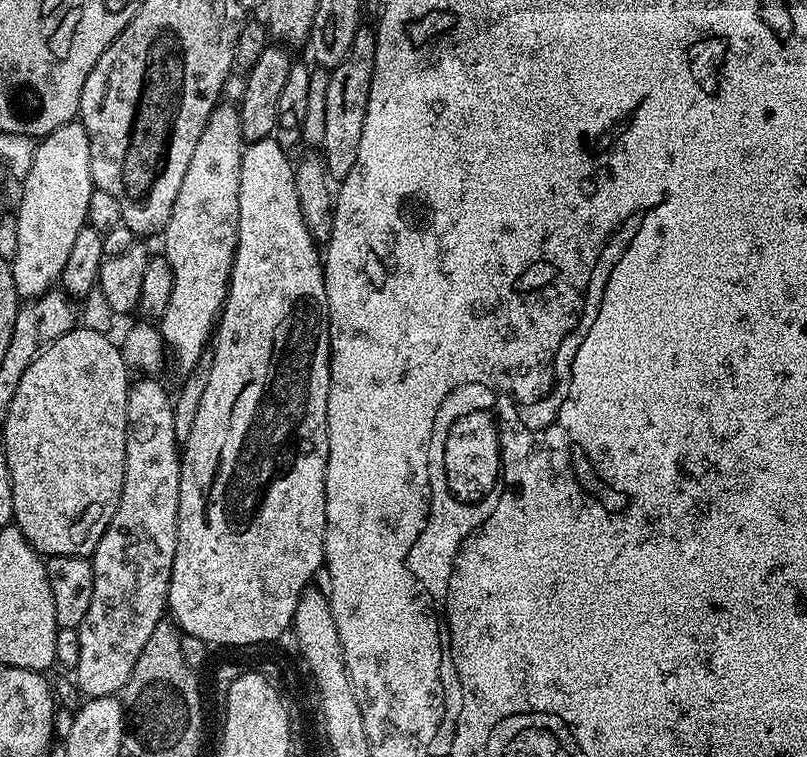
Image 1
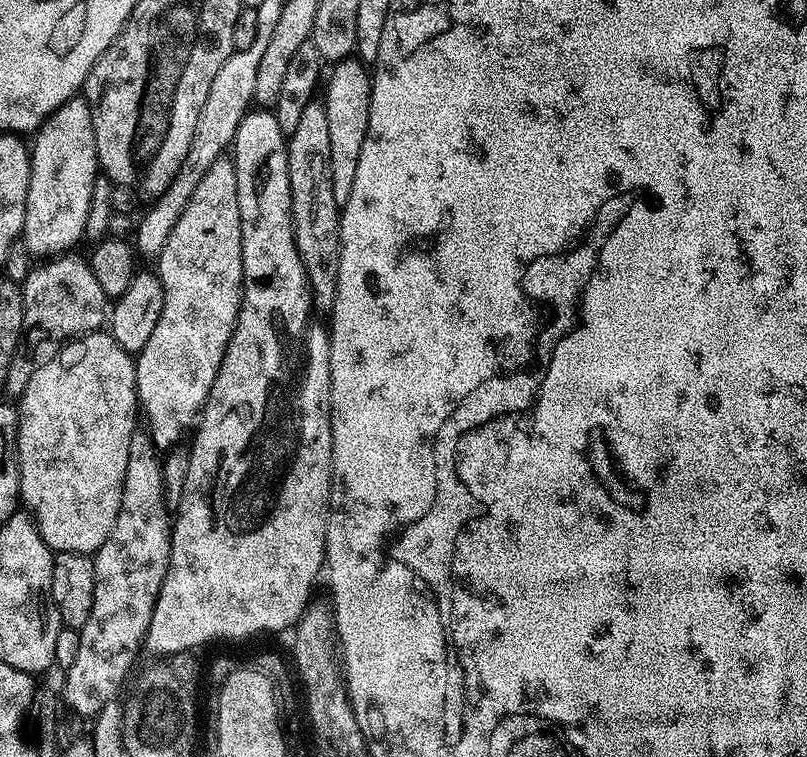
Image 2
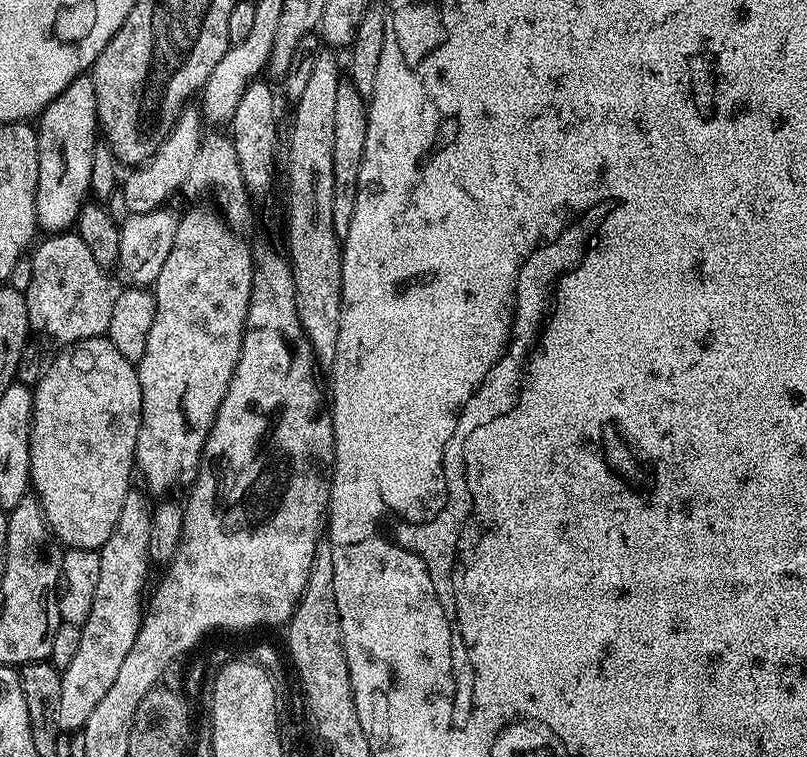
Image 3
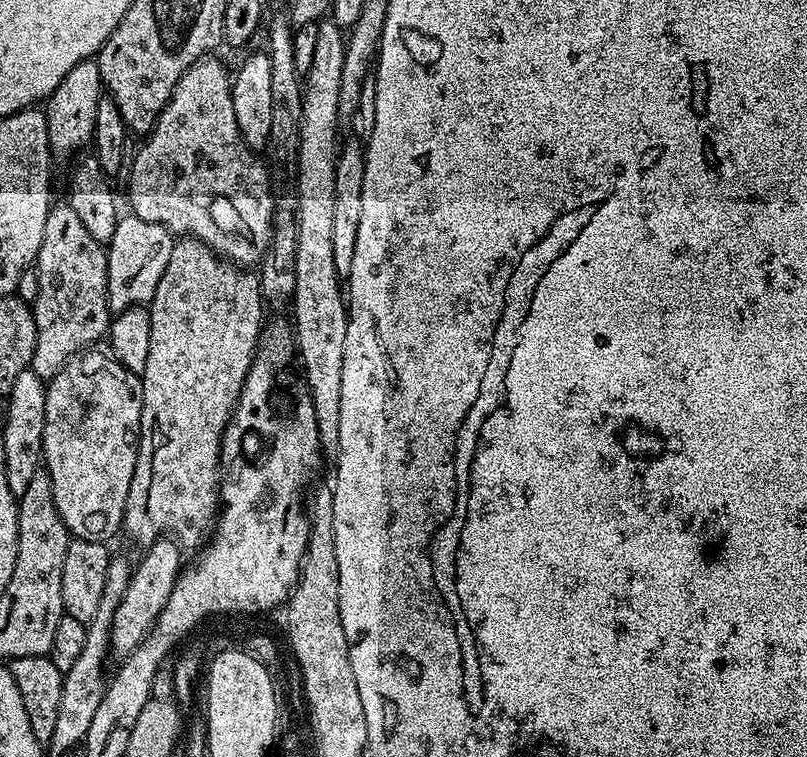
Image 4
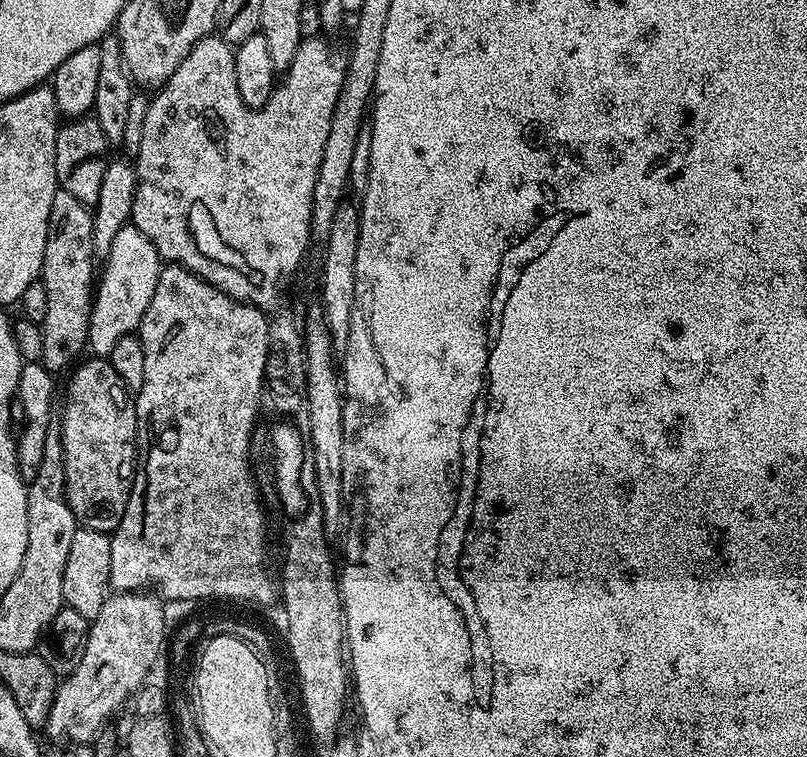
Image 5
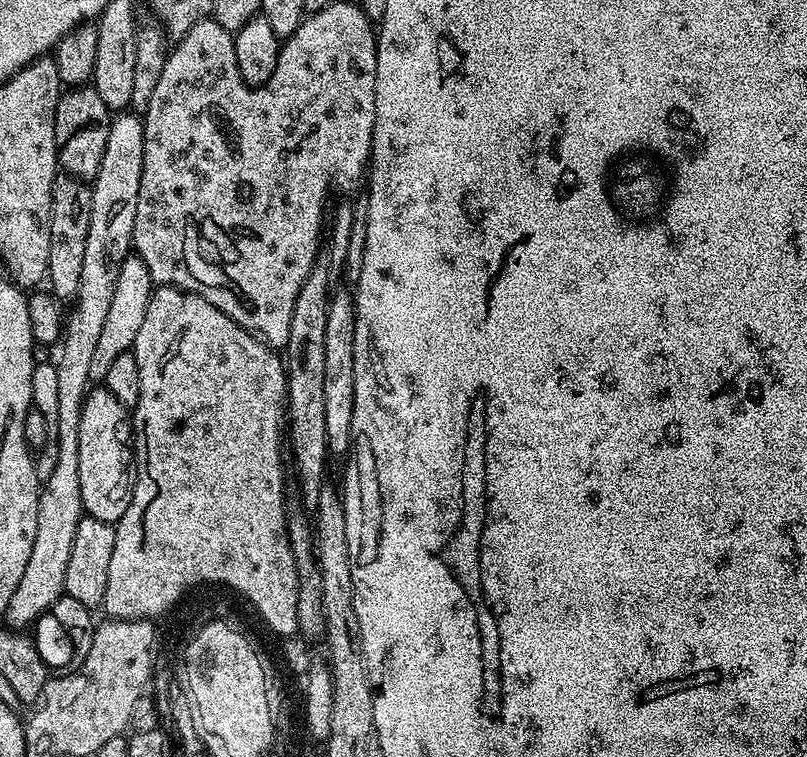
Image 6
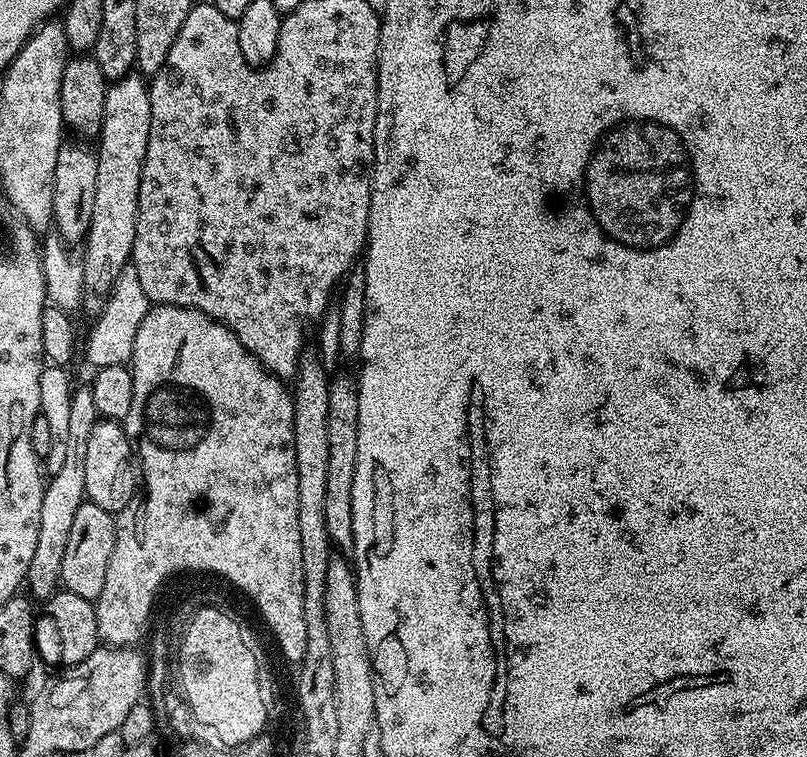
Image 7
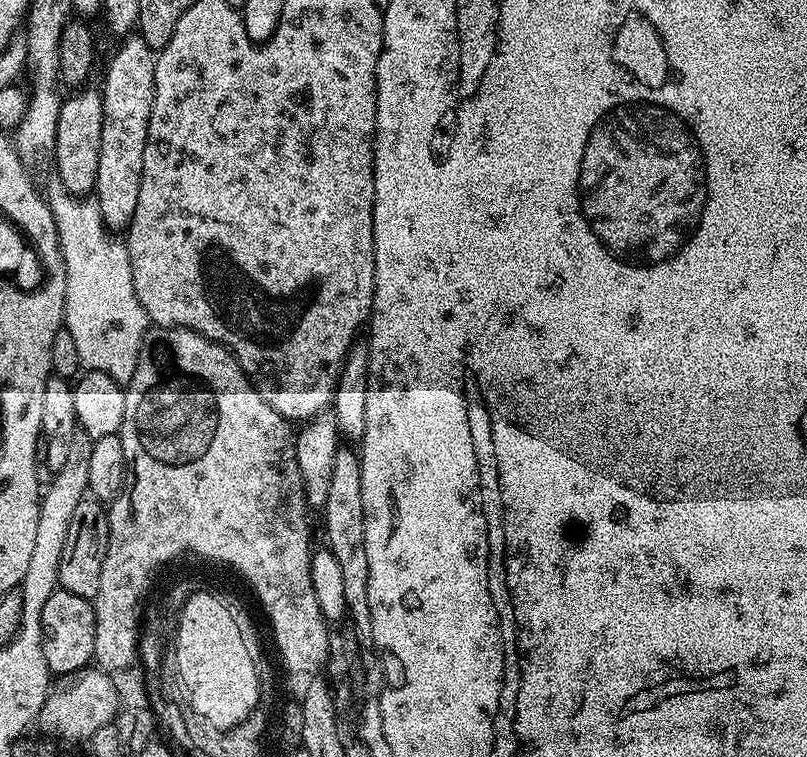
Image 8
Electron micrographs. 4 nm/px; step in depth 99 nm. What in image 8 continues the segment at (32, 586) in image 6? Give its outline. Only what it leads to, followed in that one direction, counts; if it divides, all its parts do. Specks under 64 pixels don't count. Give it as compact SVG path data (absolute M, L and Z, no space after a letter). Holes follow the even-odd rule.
M139 34L123 37L119 41L120 49L112 56L108 69L104 72L104 117L102 118L102 150L98 154L98 178L94 189L96 205L102 210L104 225L109 230L127 229L134 218L134 206L138 206L138 186L142 186L142 158L148 141L150 110L154 102L154 70L157 53Z

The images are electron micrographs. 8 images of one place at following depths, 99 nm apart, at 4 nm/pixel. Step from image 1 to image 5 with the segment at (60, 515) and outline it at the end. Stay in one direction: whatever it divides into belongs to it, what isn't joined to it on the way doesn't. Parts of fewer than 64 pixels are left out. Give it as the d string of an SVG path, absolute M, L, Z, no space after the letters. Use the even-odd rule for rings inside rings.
M88 358L85 364L75 365L68 393L64 396L64 413L58 416L62 430L62 446L66 462L66 496L70 510L81 528L113 533L122 522L126 502L132 493L132 481L138 467L136 443L136 402L133 393L124 387L118 370L106 358Z

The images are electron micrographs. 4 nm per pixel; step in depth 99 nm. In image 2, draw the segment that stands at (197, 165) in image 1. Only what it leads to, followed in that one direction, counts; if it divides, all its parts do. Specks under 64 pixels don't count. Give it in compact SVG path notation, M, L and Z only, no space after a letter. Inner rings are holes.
M220 155L190 194L186 210L174 222L166 246L158 257L158 275L164 291L162 315L154 334L135 357L136 399L148 415L148 426L157 449L175 448L184 438L184 430L193 425L208 400L214 378L222 366L236 319L240 313L240 299L244 297L244 271L242 270L242 226L238 210L238 178L235 163L227 155Z

